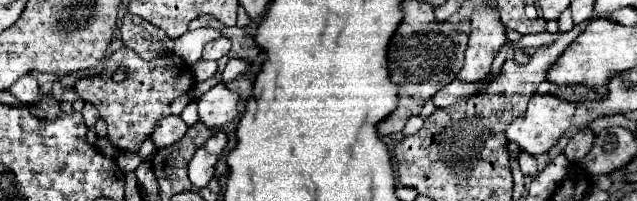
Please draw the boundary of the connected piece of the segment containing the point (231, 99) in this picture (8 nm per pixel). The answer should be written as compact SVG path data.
M218 83L198 99L198 115L208 127L226 125L239 116L237 102L238 96Z

